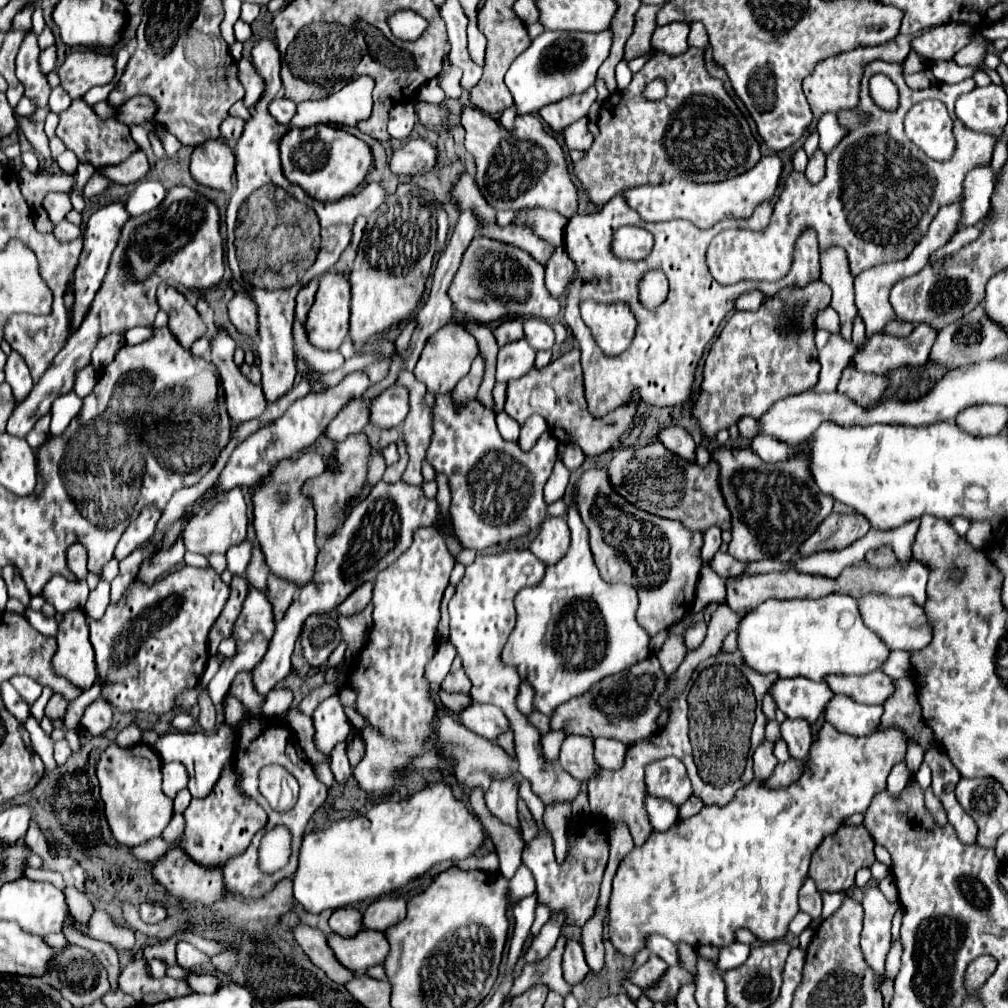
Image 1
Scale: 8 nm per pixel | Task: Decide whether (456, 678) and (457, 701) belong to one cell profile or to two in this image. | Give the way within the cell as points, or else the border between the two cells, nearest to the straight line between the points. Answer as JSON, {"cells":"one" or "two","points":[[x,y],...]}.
{"cells":"two","points":[[441,685],[441,689],[447,693],[463,692],[469,694]]}

